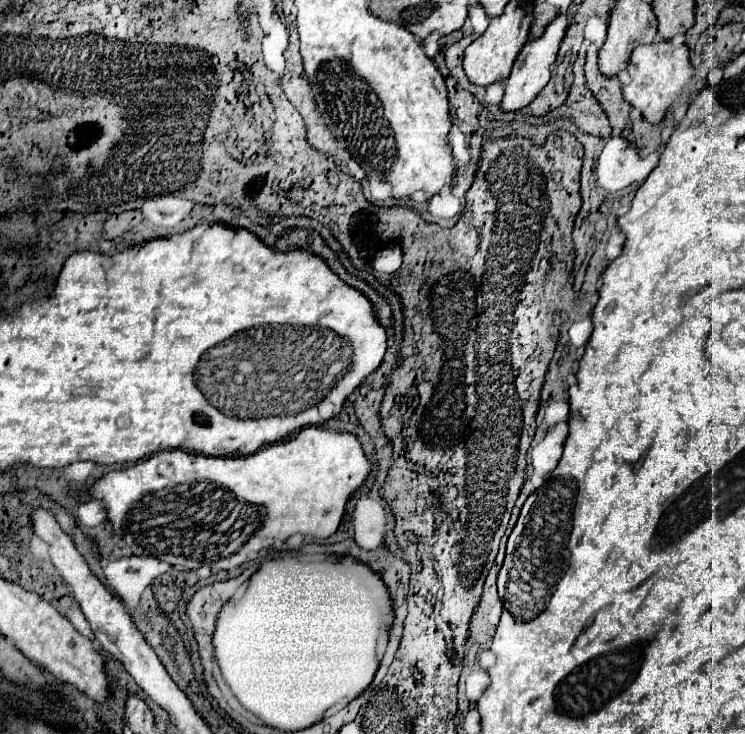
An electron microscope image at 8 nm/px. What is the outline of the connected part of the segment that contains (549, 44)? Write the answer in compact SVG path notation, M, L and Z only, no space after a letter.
M559 11L557 17L547 25L547 29L543 31L541 37L529 39L525 43L525 47L521 49L517 61L513 63L513 69L511 69L511 75L509 75L509 83L505 85L505 95L503 95L503 101L501 101L501 109L503 111L515 111L515 109L521 109L521 107L529 105L537 97L537 93L549 83L551 65L557 59L557 51L559 51L559 45L561 45L563 37L565 37L567 25L569 25L567 11Z

